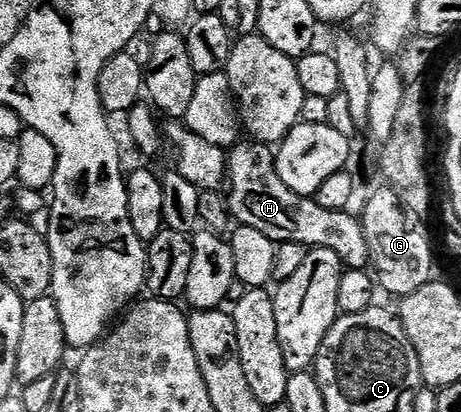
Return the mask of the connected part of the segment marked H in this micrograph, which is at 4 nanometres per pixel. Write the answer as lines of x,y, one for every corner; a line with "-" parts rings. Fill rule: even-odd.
243,139
230,150
227,159
227,175
231,194
227,197
227,205
231,213
236,217
236,222
245,227
253,227
261,231
261,235
269,235
269,239
276,243
288,241
289,243
301,243
312,249
328,249
333,251
343,260
347,269
368,268
371,256
369,255
369,243
365,243
365,231
362,220
355,217
351,211
341,209
326,209
315,202
314,197
302,197
297,191
289,191
285,183
281,183
281,175
277,175
275,166
275,153
268,146
254,140

